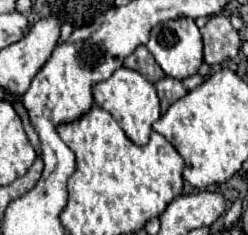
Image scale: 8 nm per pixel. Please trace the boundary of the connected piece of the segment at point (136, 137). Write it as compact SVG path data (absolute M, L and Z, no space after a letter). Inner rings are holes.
M119 67L109 79L93 85L93 101L97 107L109 111L113 119L119 123L119 127L125 131L125 135L135 145L145 145L151 135L151 125L161 117L159 111L159 97L155 91L155 85L149 83L141 73Z

